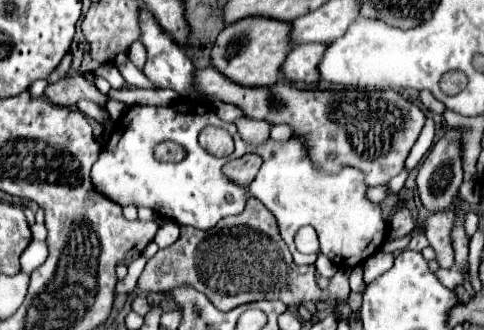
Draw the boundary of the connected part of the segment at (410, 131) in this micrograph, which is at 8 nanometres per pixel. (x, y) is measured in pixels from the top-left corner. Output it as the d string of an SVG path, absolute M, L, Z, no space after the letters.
M214 66L196 70L196 90L208 102L228 102L238 106L246 118L264 120L272 126L288 124L292 136L300 138L310 160L326 174L336 174L342 166L364 172L366 186L388 184L404 168L404 160L424 128L424 112L394 90L298 90L288 82L268 86L240 86Z

